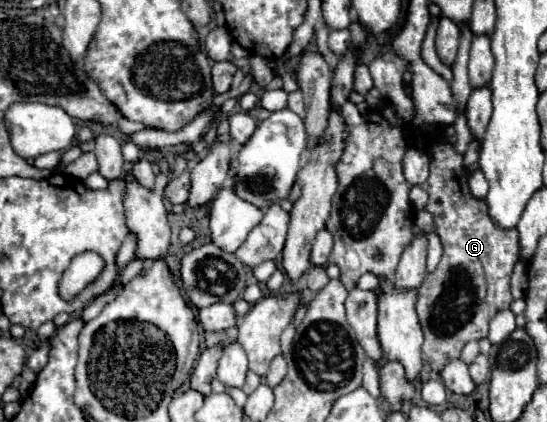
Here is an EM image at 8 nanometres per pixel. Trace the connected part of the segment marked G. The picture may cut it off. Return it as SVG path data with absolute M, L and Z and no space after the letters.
M440 140L430 146L428 154L430 154L430 176L422 184L422 188L430 194L426 210L434 218L434 232L440 236L444 254L436 266L436 270L426 274L424 284L418 290L416 314L420 320L422 334L424 334L424 344L422 344L424 358L428 360L428 364L434 372L442 372L450 360L460 356L466 342L486 338L488 322L496 316L496 312L508 310L508 306L512 304L510 274L512 274L514 264L518 262L518 232L514 228L512 230L496 228L492 218L488 216L486 202L478 200L470 194L470 190L468 190L468 174L470 172L464 166L464 156L456 152L454 142Z

